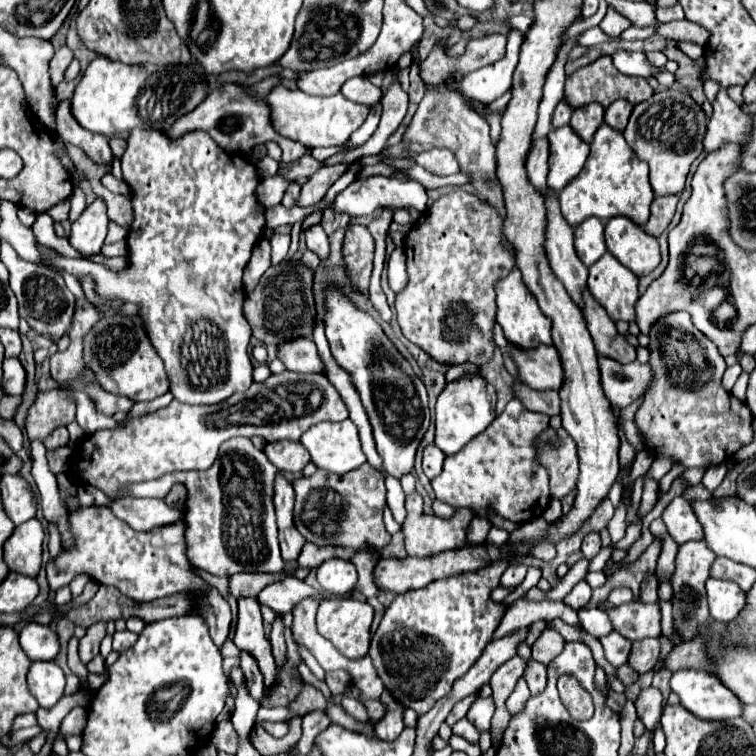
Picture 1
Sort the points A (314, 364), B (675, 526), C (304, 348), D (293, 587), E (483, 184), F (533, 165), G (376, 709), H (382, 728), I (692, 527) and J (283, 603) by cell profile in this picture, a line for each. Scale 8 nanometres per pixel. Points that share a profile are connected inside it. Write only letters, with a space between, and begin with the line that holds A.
A C
B I
D J
E
F
G
H

